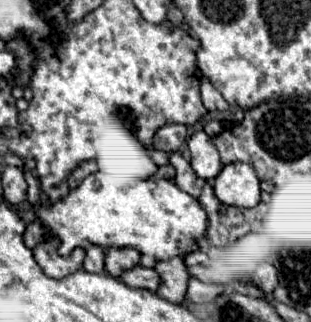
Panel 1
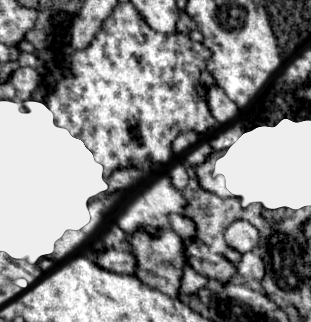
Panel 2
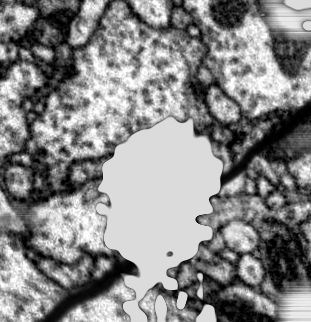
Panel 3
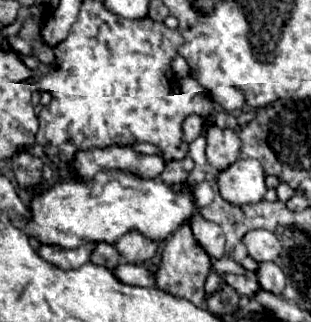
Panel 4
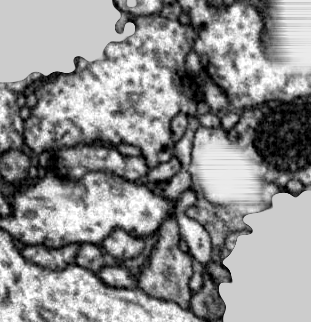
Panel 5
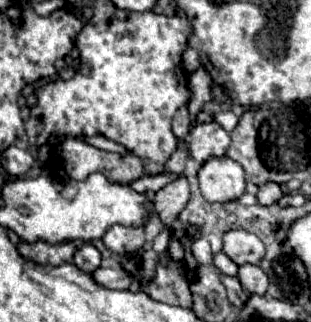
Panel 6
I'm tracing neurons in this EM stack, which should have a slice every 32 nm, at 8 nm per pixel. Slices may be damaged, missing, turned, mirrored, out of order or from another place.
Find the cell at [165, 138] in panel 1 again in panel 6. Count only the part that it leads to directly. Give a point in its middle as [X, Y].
[181, 123]

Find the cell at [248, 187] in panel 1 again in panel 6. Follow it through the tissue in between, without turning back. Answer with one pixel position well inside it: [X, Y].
[222, 180]

